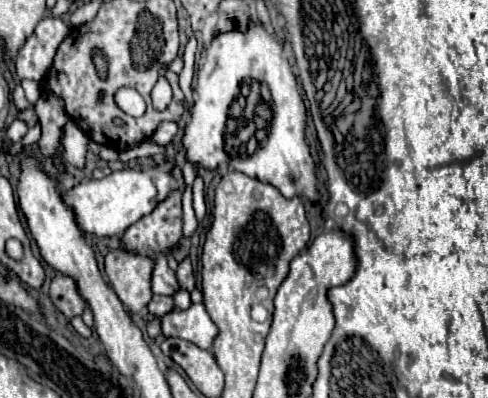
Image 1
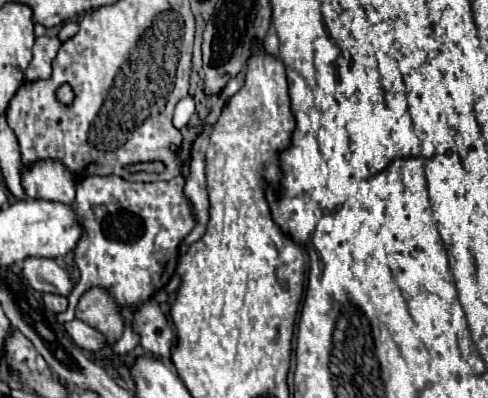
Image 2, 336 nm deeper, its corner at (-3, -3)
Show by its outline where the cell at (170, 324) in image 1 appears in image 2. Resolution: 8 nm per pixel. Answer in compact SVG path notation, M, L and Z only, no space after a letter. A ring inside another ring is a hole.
M77 318L63 324L63 328L79 348L85 348L85 350L91 350L91 352L101 352L101 350L107 348L105 336L99 330L93 330L89 324L85 324Z

